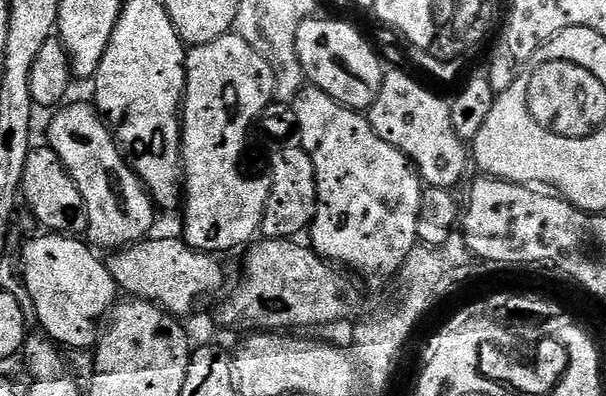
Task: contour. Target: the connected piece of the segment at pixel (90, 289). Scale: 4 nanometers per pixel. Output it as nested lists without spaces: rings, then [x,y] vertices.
[[[40,233],[37,239],[25,245],[20,255],[24,287],[28,290],[27,302],[30,307],[32,302],[35,322],[37,319],[40,322],[39,330],[61,348],[73,347],[76,351],[83,347],[95,348],[98,342],[96,326],[117,302],[116,282],[110,277],[105,260],[95,254],[99,255],[79,238]]]

